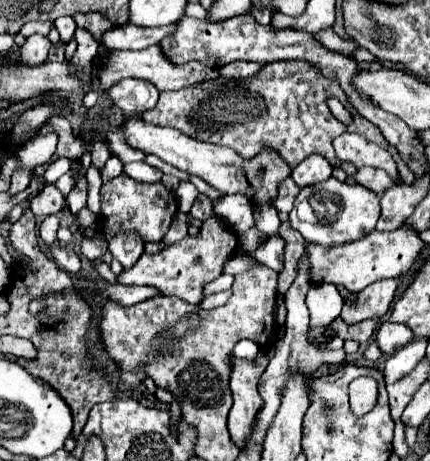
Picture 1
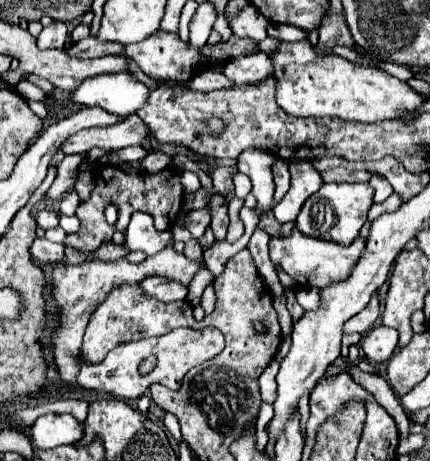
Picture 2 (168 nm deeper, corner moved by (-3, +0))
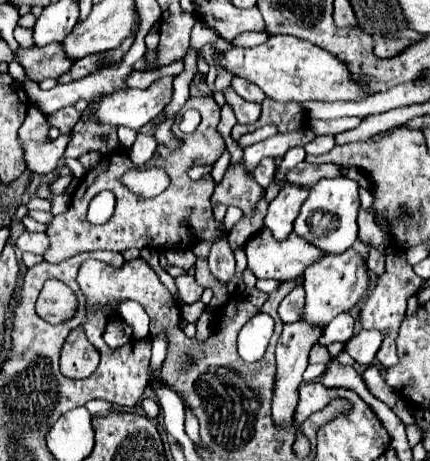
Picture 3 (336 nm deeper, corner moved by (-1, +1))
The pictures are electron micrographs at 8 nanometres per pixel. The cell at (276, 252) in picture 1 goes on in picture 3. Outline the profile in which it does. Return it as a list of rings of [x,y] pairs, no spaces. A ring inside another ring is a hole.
[[[295,322],[295,324],[287,324],[283,328],[283,334],[277,342],[277,380],[275,380],[275,396],[273,396],[273,418],[277,424],[291,424],[293,422],[293,414],[295,414],[295,406],[299,400],[299,384],[301,384],[301,374],[307,368],[307,356],[311,346],[319,340],[323,330],[315,325],[303,324]]]

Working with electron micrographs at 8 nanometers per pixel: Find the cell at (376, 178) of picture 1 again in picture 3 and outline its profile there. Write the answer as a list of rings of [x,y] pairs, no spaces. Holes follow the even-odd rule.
[[[301,162],[285,174],[285,180],[293,182],[297,186],[307,186],[309,188],[309,186],[317,184],[321,178],[337,178],[337,176],[341,176],[341,174],[339,174],[339,166],[335,166],[335,164],[307,164],[307,162]]]

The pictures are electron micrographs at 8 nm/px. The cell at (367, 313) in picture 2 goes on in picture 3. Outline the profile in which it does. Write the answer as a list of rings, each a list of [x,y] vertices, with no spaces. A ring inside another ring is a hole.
[[[343,312],[335,320],[331,320],[327,330],[319,338],[319,344],[321,346],[329,346],[333,342],[345,344],[349,338],[353,338],[353,334],[355,334],[355,318],[349,312]]]

